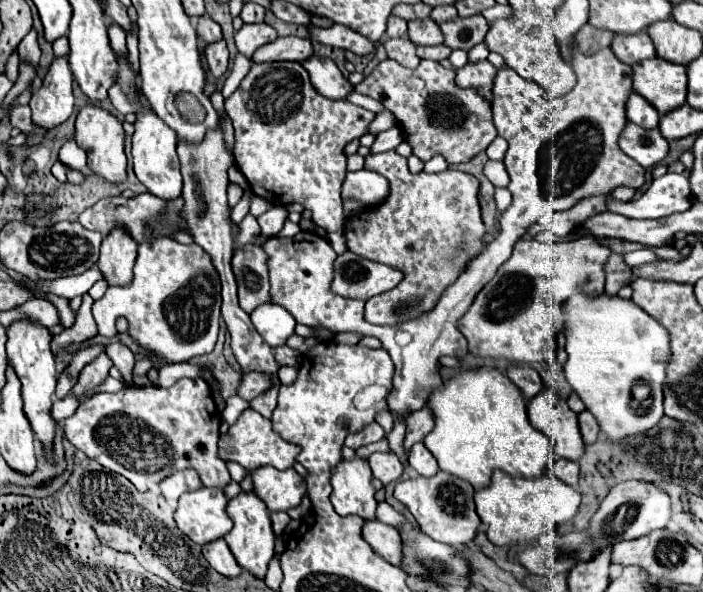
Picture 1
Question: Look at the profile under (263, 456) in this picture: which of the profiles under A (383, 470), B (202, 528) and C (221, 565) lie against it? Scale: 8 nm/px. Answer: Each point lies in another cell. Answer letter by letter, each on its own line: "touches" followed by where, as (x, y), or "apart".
A: apart
B: apart
C: apart

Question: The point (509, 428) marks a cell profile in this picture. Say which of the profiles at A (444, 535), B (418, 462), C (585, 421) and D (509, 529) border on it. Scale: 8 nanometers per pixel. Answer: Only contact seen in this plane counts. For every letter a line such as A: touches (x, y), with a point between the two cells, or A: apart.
A: touches (459, 478)
B: touches (432, 454)
C: apart
D: touches (511, 476)

